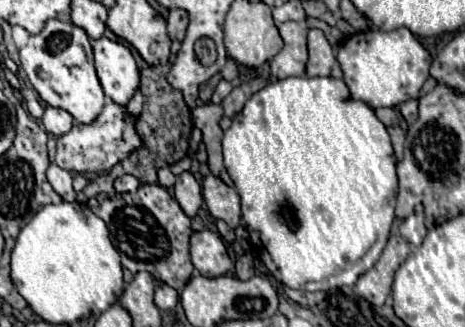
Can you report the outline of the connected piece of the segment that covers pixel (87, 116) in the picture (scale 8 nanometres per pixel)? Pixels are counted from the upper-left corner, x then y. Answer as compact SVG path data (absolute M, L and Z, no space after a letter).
M48 20L40 34L30 36L28 44L20 48L22 68L40 94L40 98L54 106L72 114L78 124L92 124L104 106L104 92L100 90L100 82L96 78L92 46L90 38L78 26L60 20Z

